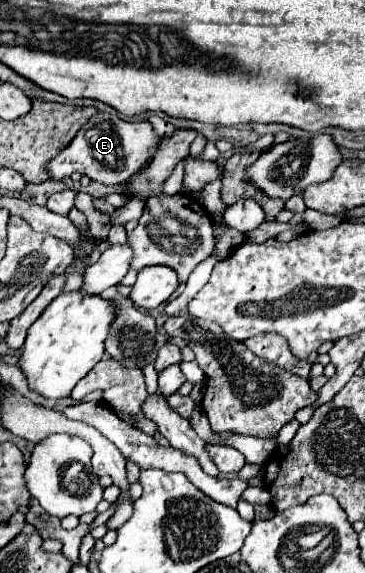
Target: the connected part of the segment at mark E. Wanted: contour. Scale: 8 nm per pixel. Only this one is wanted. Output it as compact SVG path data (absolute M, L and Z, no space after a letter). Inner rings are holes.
M96 113L66 145L52 161L46 163L46 173L50 179L58 181L66 175L80 173L88 175L92 181L104 183L104 185L120 185L122 181L128 181L150 157L154 155L154 149L158 145L158 135L154 133L152 125L148 121L126 121L120 119L118 115L106 115L106 113Z

